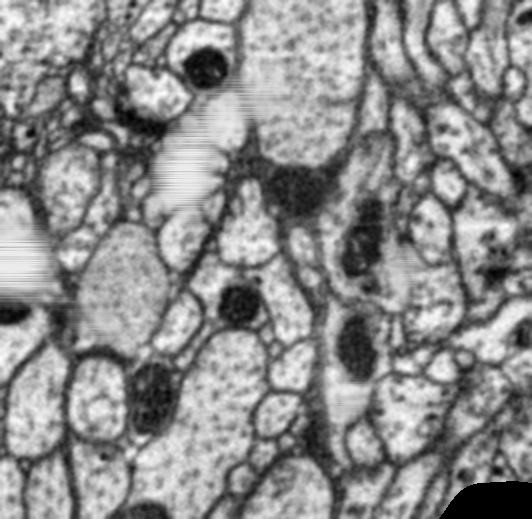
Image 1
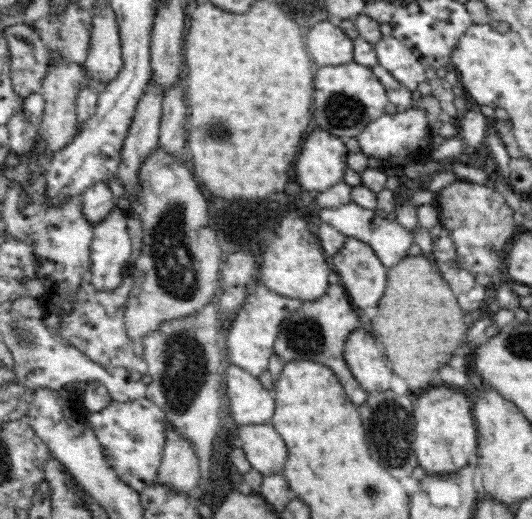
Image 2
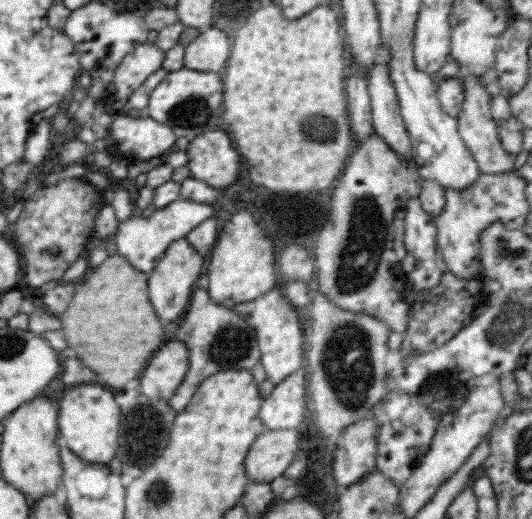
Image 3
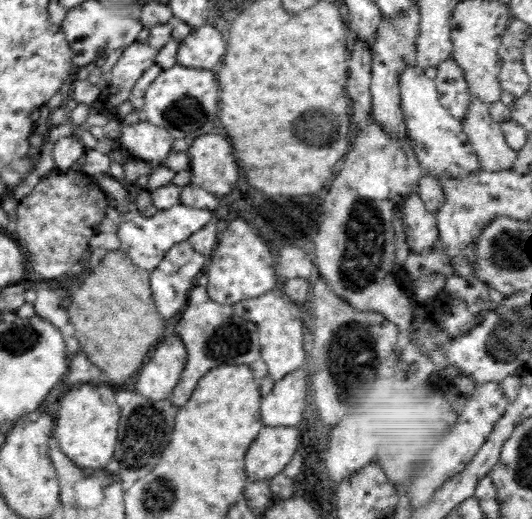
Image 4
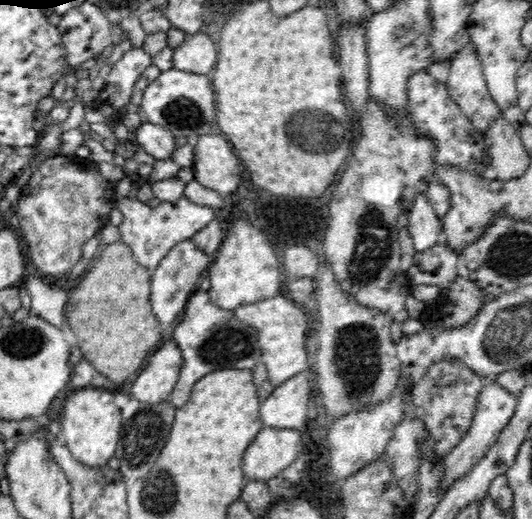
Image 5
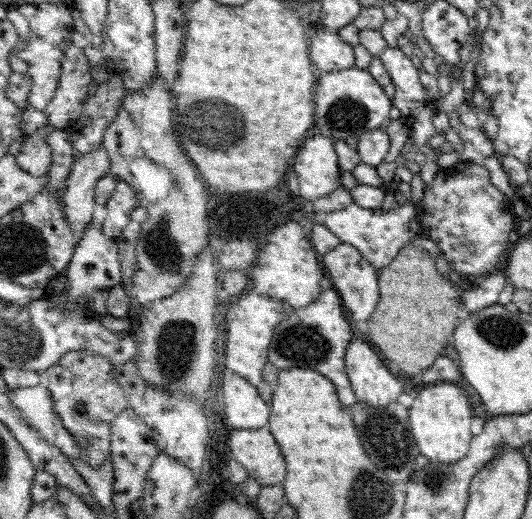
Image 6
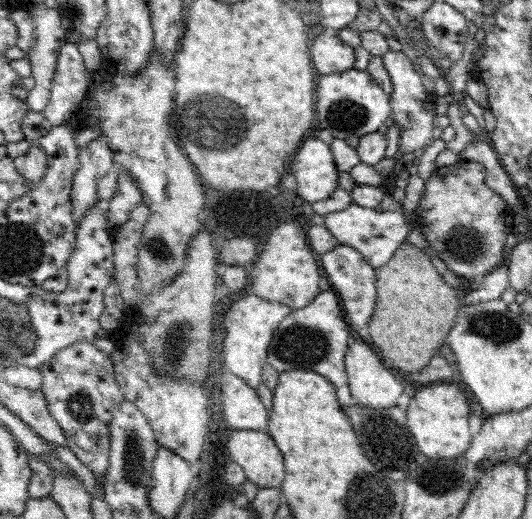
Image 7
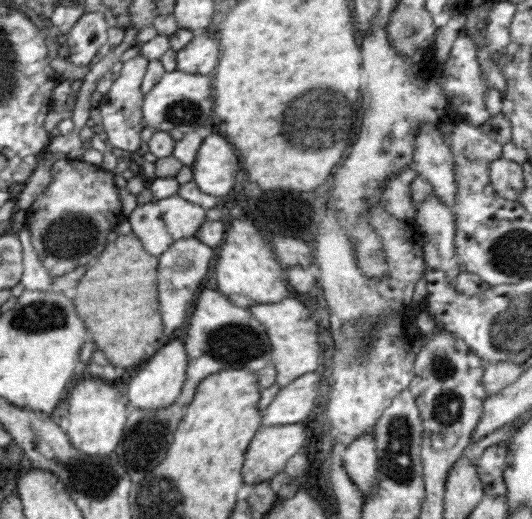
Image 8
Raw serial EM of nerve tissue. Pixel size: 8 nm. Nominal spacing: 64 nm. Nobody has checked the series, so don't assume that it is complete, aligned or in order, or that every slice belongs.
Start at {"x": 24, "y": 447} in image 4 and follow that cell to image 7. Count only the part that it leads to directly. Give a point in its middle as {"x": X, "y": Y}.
{"x": 496, "y": 502}

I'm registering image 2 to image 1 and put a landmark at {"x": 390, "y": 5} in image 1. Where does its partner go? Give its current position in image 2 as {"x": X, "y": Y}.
{"x": 165, "y": 34}

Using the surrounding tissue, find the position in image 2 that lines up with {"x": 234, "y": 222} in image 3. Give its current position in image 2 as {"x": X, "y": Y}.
{"x": 299, "y": 227}

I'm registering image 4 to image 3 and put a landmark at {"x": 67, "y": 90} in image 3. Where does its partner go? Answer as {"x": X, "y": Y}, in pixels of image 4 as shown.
{"x": 64, "y": 87}

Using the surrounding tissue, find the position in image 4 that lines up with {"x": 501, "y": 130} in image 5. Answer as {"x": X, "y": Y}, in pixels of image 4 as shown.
{"x": 485, "y": 127}

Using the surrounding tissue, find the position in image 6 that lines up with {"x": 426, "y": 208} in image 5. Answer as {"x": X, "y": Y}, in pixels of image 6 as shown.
{"x": 114, "y": 201}

